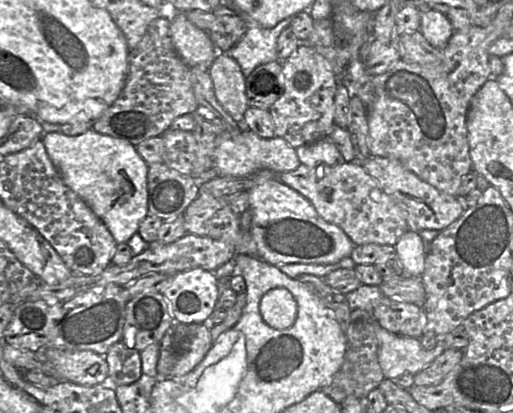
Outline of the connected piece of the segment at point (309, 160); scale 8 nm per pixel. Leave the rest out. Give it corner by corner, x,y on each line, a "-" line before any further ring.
324,137
312,143
296,148
300,164
310,167
318,165
334,166
344,163
342,154
330,137

